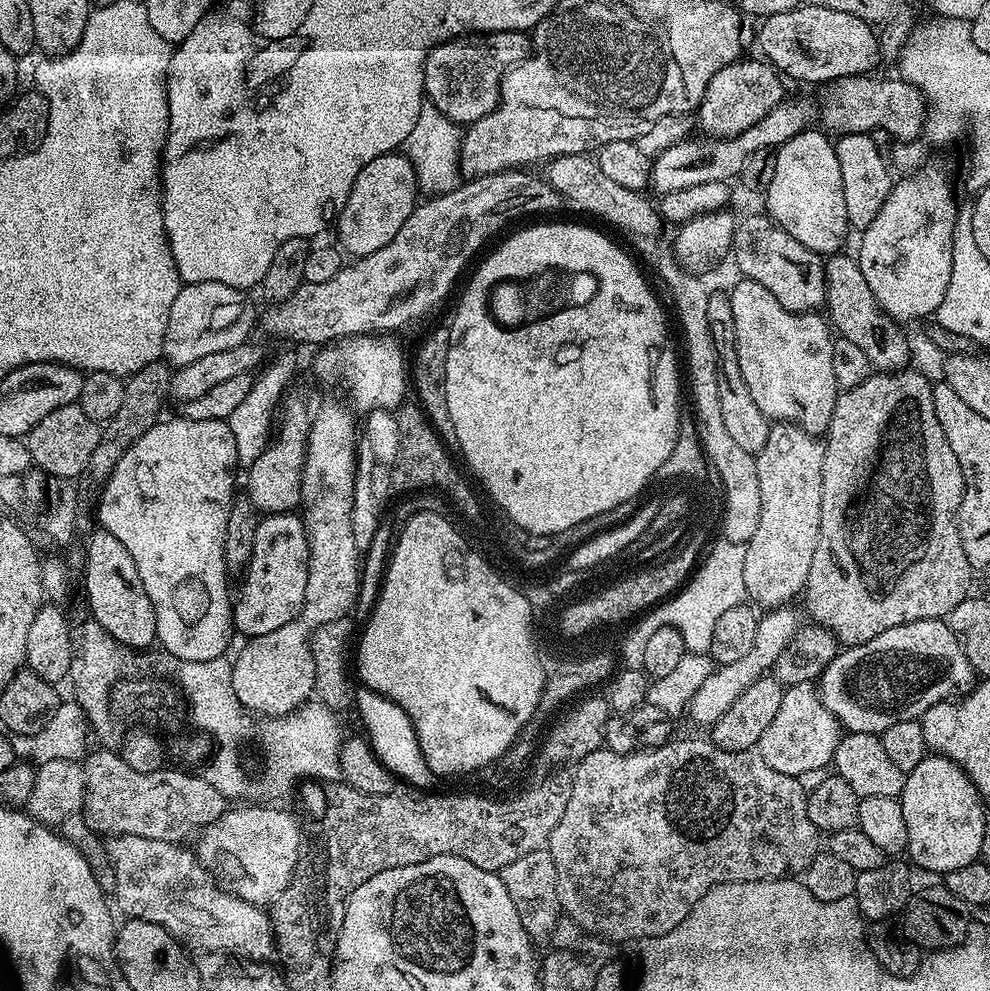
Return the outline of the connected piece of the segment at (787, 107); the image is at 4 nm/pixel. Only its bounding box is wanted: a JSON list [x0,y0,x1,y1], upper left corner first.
[651,96,818,197]

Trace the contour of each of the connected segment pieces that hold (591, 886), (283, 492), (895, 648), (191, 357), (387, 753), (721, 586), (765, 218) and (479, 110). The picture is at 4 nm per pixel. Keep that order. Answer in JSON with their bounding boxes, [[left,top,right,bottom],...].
[[546,738,818,941],[246,391,314,514],[818,619,973,734],[163,282,258,369],[353,686,436,789],[680,539,748,654],[730,214,825,312],[424,32,530,126]]

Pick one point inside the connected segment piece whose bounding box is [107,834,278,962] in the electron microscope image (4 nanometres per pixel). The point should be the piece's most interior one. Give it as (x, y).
(160, 882)

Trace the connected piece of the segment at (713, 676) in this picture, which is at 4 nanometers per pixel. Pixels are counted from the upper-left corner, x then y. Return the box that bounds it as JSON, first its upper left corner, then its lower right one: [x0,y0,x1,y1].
[690,606,802,726]

